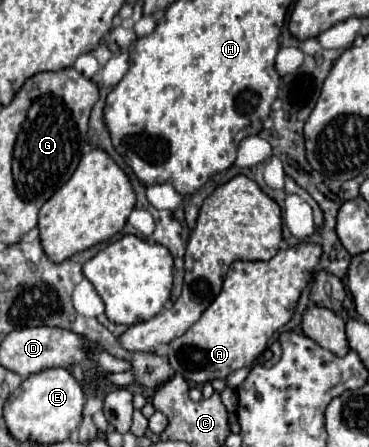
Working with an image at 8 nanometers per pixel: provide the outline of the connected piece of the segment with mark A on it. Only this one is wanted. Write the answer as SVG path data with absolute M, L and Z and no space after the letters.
M300 242L298 246L280 250L268 262L236 260L224 278L220 294L202 312L200 320L184 336L168 344L168 360L174 372L190 382L204 384L216 378L224 380L238 368L254 364L266 350L270 336L292 318L320 254L320 246Z

